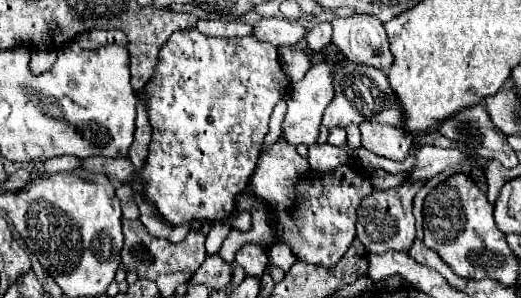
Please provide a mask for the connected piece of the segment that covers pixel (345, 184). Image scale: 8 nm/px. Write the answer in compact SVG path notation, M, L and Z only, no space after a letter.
M279 138L275 144L267 144L261 150L261 156L257 160L257 168L251 176L251 192L255 196L259 196L261 200L265 200L269 204L273 222L279 226L275 240L283 240L291 246L293 256L307 260L311 264L321 264L325 268L331 268L339 262L339 258L347 252L349 244L355 238L355 210L359 206L359 202L373 192L373 186L367 180L367 174L361 172L359 168L351 168L351 166L339 166L335 172L331 174L317 174L309 168L307 160L301 158L295 152L295 146L283 142L283 138Z

